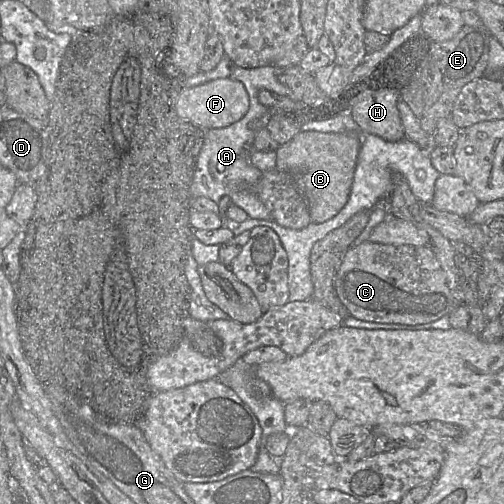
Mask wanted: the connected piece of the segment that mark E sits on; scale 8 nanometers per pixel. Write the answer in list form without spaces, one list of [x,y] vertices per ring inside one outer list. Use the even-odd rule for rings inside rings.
[[[465,24],[453,38],[432,42],[427,56],[417,65],[408,83],[401,89],[400,99],[409,105],[428,135],[434,134],[440,120],[451,116],[463,86],[485,76],[491,38],[491,33],[484,25]]]

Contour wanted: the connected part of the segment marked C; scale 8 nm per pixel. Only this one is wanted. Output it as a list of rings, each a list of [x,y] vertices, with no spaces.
[[[368,240],[352,245],[344,254],[333,286],[351,317],[374,323],[426,324],[448,316],[459,306],[429,245],[393,245]]]

